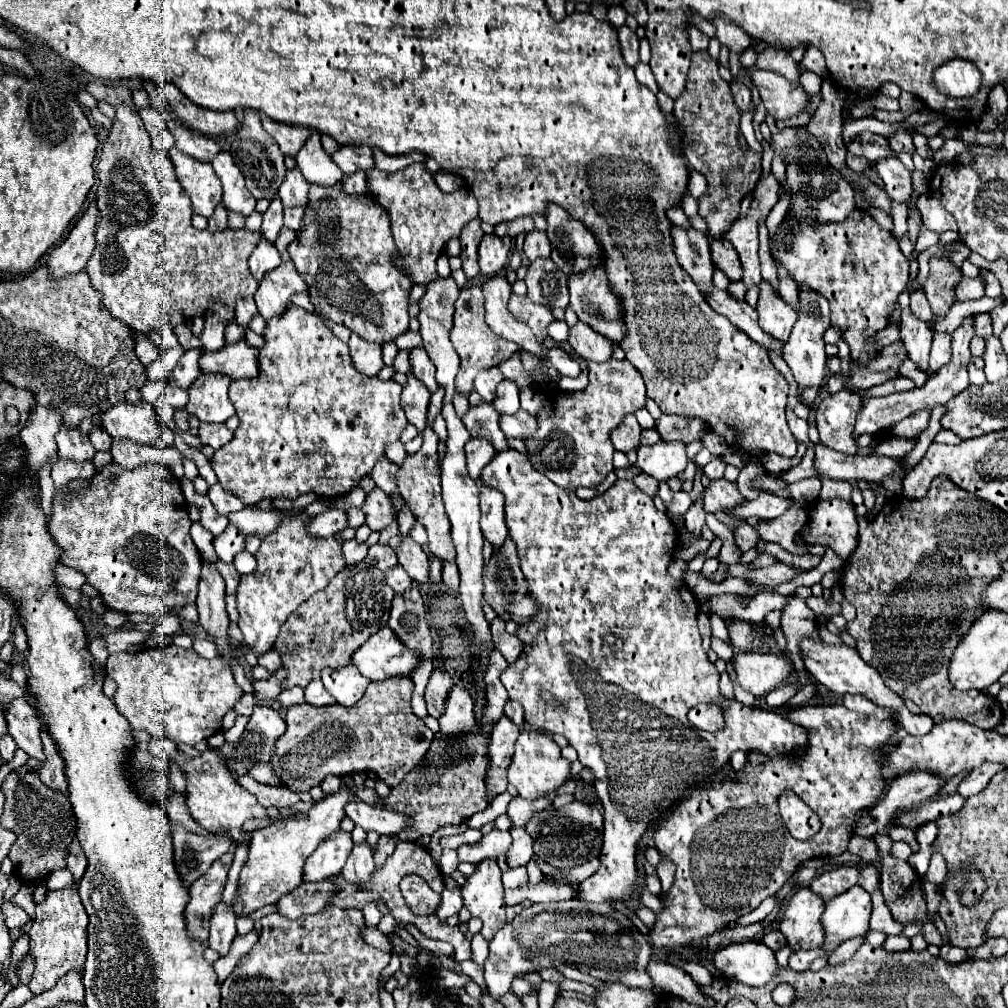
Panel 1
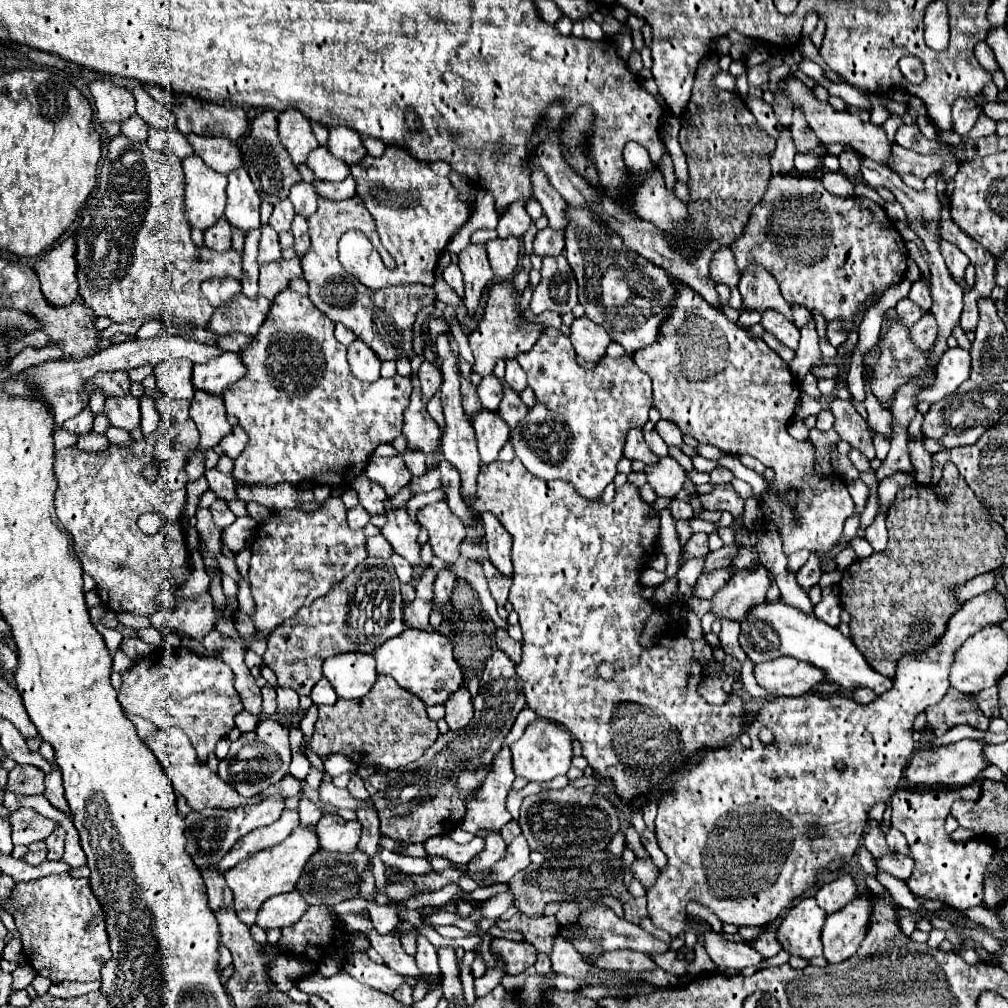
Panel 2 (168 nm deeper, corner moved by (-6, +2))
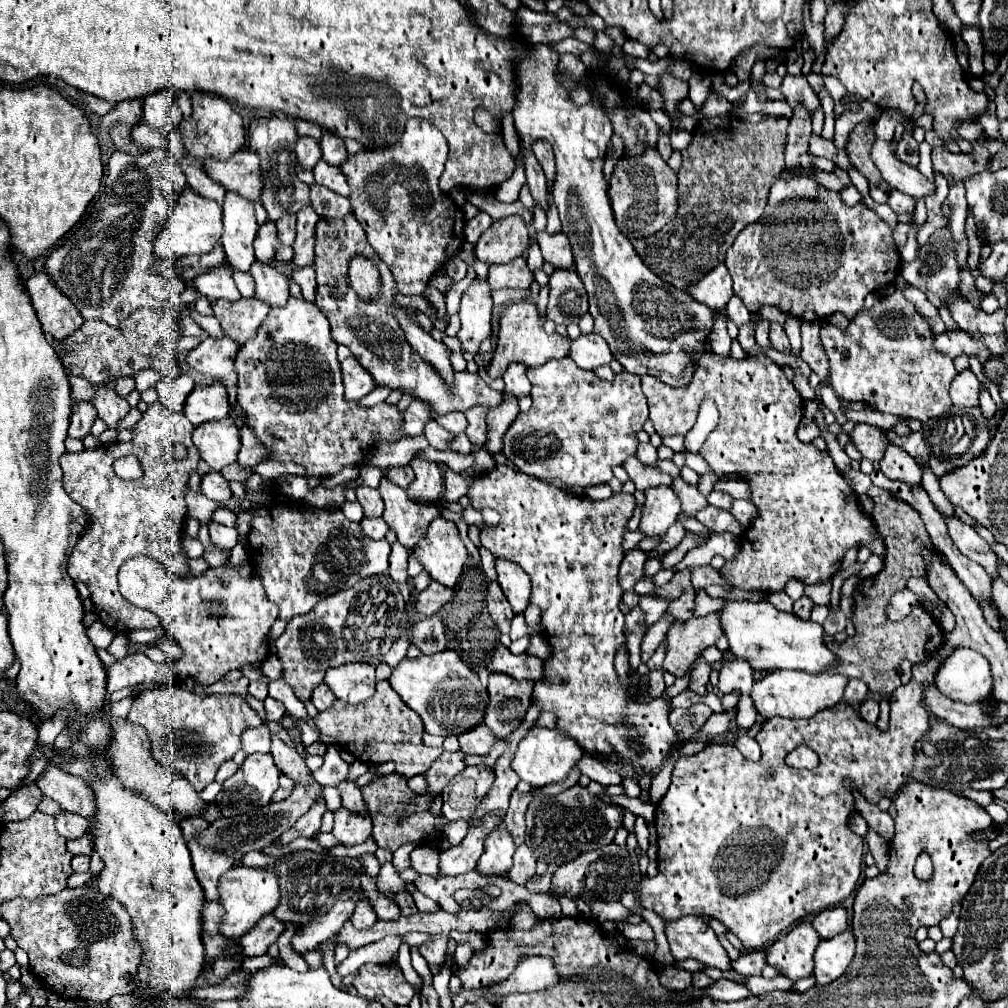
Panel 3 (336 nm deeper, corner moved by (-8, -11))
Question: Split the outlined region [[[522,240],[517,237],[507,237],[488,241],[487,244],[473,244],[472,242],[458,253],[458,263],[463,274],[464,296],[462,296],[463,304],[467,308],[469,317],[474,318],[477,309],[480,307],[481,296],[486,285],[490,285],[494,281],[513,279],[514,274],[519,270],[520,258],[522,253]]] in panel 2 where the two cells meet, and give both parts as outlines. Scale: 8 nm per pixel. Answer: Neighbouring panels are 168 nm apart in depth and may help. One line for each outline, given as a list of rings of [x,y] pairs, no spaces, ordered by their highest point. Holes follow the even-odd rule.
[[[513,236],[506,239],[496,237],[495,240],[488,241],[487,257],[497,281],[513,279],[519,270],[522,248],[522,240]]]
[[[470,242],[458,255],[459,261],[456,265],[461,269],[464,284],[462,301],[467,308],[469,317],[474,318],[480,307],[483,289],[496,279],[488,261],[486,244],[480,245]]]

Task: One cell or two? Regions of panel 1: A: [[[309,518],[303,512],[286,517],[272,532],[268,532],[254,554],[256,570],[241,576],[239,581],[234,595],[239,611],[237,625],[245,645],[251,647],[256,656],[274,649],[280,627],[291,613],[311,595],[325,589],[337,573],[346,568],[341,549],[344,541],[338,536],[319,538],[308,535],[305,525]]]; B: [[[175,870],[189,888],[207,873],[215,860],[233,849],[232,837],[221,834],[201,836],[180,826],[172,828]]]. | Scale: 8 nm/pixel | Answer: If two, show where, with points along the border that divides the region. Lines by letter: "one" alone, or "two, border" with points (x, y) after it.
A: one
B: one

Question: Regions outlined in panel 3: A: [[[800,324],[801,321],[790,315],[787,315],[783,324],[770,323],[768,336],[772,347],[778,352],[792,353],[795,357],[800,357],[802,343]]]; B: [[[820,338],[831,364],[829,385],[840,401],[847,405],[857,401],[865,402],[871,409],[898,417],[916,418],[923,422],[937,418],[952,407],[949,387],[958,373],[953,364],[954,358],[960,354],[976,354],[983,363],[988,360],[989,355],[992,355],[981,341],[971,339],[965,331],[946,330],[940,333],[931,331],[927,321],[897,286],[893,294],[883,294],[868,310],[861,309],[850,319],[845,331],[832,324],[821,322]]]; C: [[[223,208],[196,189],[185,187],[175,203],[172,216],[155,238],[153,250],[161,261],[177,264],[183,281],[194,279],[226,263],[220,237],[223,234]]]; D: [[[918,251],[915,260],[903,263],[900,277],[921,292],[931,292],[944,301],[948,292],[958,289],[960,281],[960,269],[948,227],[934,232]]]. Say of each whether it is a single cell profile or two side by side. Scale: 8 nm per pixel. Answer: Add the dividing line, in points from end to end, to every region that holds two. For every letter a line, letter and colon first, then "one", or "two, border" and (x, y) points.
A: two, border (782, 324), (788, 338), (792, 352)
B: two, border (934, 332), (932, 334), (933, 346), (952, 359)
C: two, border (219, 243), (205, 253), (184, 255), (177, 263)
D: one

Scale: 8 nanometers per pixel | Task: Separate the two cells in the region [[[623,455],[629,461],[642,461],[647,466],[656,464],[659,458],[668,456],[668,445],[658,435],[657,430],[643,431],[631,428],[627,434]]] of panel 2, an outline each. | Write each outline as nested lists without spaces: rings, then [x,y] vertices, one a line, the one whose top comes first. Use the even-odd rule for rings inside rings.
[[[631,428],[627,434],[626,443],[623,448],[623,455],[629,461],[642,461],[645,466],[656,464],[659,457],[653,454],[646,446],[642,429]]]
[[[657,430],[652,431],[643,431],[643,437],[645,439],[646,446],[649,447],[649,450],[653,454],[657,455],[659,458],[664,458],[668,456],[668,445],[665,444],[665,441],[661,439],[658,435]]]

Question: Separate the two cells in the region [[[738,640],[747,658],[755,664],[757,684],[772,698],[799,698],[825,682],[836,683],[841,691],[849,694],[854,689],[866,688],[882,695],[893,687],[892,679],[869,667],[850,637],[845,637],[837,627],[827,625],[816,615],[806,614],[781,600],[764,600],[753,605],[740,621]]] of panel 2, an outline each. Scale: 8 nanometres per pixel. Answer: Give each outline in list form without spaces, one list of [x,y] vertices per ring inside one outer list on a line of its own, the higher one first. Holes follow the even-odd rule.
[[[764,600],[749,609],[745,619],[740,621],[739,643],[747,658],[754,664],[765,663],[781,656],[793,657],[822,669],[826,682],[836,683],[841,691],[853,693],[854,689],[872,689],[876,695],[882,695],[893,687],[892,679],[877,673],[850,637],[845,637],[837,627],[831,627],[814,614],[806,614],[797,607],[779,601]]]
[[[788,656],[755,664],[754,676],[772,698],[799,698],[826,682],[822,669]]]

